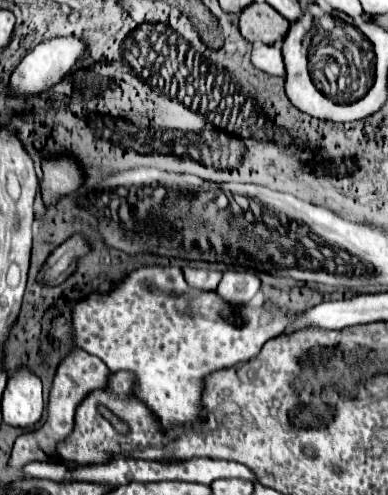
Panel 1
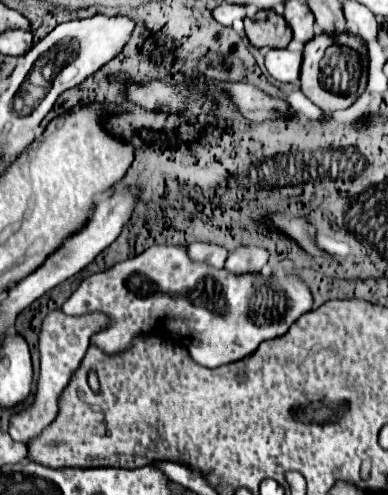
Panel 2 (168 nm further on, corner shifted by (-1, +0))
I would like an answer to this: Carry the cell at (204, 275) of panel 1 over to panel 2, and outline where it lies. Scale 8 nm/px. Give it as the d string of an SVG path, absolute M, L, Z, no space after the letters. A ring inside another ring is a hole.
M194 243L188 247L188 255L196 261L196 263L208 263L210 267L224 267L224 261L228 257L228 251L224 247L218 245L210 245L210 243Z

